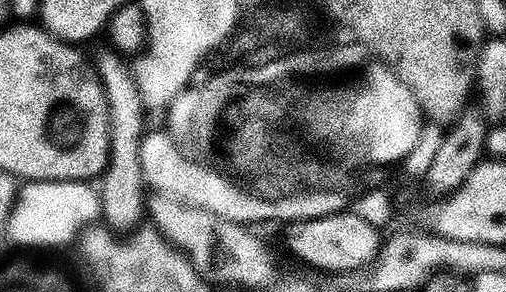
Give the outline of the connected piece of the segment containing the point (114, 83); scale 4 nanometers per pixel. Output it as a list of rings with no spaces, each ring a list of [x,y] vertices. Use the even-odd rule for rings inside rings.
[[[110,54],[101,56],[97,62],[97,74],[107,95],[107,109],[111,112],[111,157],[101,176],[103,184],[98,184],[97,190],[102,222],[116,233],[130,233],[145,219],[145,182],[140,159],[140,143],[145,134],[145,108],[139,90],[135,88],[135,80],[129,74],[128,64],[122,63],[118,54]]]

